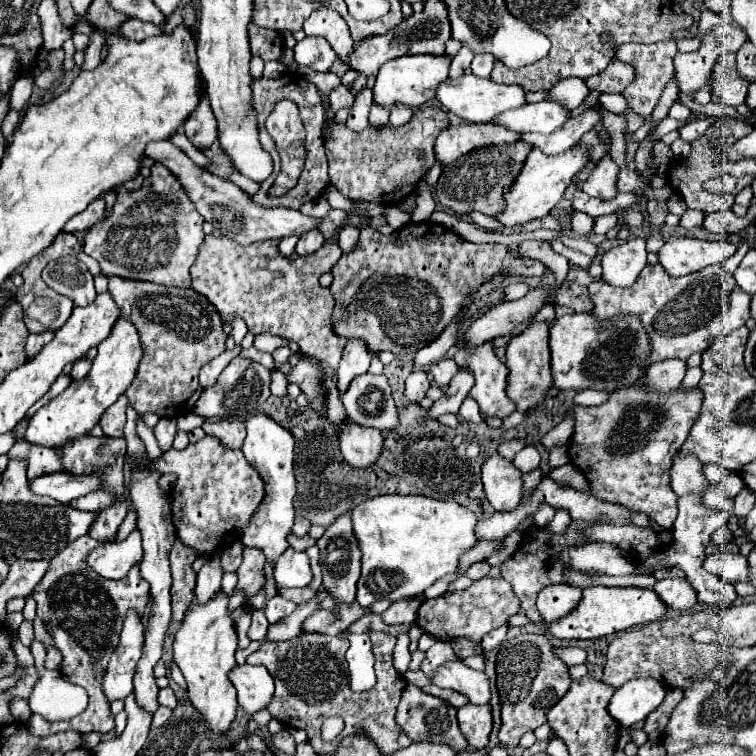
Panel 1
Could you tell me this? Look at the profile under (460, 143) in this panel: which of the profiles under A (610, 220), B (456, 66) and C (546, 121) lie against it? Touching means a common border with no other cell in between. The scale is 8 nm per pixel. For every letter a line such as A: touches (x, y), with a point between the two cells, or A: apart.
A: apart
B: apart
C: touches (505, 128)

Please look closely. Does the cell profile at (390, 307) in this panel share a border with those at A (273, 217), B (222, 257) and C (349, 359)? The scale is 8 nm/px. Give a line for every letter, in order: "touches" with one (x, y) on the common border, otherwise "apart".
A: apart
B: touches (331, 316)
C: touches (363, 340)

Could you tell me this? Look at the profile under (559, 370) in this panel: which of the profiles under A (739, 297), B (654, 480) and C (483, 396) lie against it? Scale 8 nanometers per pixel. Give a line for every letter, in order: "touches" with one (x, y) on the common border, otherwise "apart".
A: touches (637, 319)
B: touches (622, 387)
C: apart

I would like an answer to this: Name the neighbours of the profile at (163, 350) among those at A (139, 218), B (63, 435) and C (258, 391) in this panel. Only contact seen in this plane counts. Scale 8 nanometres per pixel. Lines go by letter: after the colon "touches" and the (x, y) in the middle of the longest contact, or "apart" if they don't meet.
A: touches (149, 281)
B: touches (140, 346)
C: touches (196, 401)

